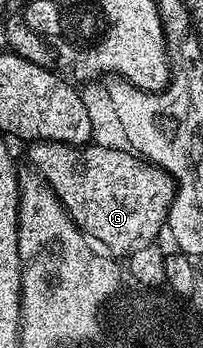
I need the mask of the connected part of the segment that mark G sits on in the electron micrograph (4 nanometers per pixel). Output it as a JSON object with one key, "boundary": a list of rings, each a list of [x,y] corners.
{"boundary":[[[49,139],[33,142],[28,151],[28,159],[32,162],[31,170],[42,176],[50,185],[50,189],[54,189],[66,213],[79,225],[89,240],[95,241],[113,257],[127,257],[159,240],[160,231],[162,235],[168,221],[172,199],[176,196],[176,181],[161,167],[131,150],[119,151],[116,147],[92,146],[81,149],[71,143],[54,143]]]}

